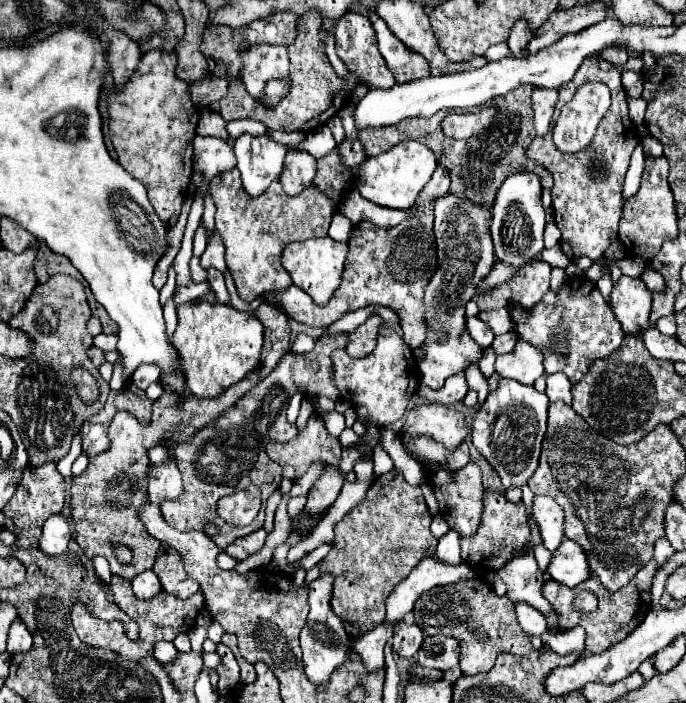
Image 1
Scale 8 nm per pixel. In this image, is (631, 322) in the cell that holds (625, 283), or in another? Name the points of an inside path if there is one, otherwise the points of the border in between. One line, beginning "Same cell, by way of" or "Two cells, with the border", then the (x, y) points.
Same cell, by way of (630, 303)

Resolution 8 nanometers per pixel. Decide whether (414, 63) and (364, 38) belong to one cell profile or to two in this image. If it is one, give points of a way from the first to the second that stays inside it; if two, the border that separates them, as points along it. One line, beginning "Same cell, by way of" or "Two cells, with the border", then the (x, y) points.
Two cells, with the border (368, 16), (368, 20), (370, 20), (376, 33), (380, 54), (384, 57), (386, 66), (394, 75), (397, 83)

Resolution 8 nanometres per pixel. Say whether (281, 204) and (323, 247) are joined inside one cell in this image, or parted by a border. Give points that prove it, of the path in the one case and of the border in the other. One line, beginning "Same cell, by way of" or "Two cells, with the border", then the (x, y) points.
Two cells, with the border (293, 283), (290, 274), (284, 270), (281, 263), (284, 246), (293, 241), (325, 238), (327, 235)

